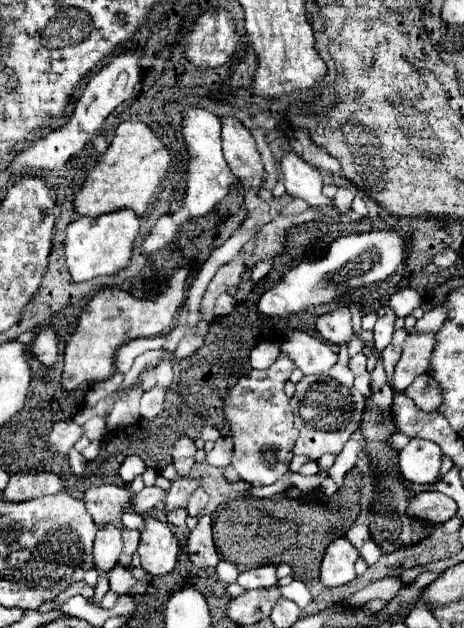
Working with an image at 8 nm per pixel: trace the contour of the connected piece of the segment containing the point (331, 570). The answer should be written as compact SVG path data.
M340 537L332 541L324 553L320 567L320 581L324 587L340 587L356 579L354 563L358 559L358 549L350 545L348 539Z

